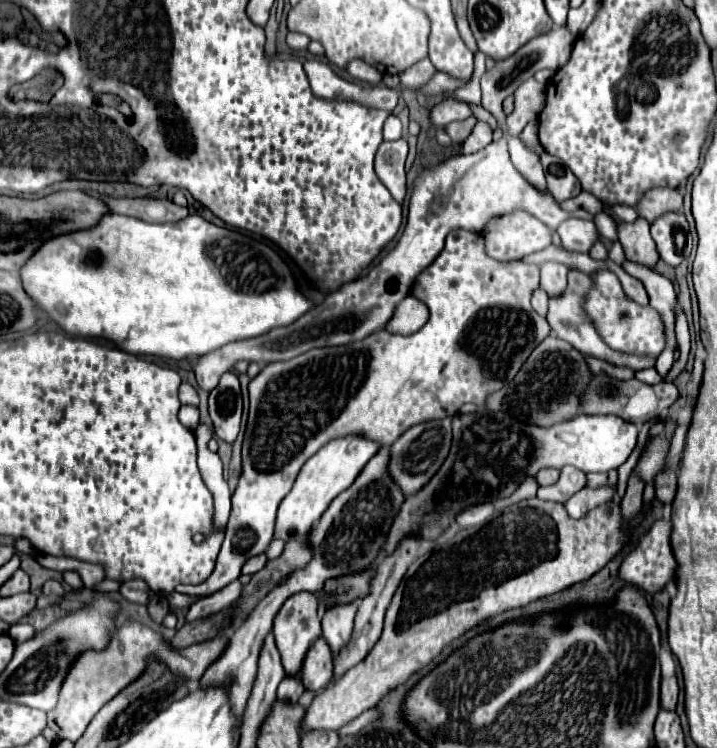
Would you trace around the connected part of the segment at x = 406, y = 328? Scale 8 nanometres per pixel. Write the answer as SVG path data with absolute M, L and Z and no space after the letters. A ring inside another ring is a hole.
M407 296L395 310L391 322L385 326L389 332L393 334L411 334L411 332L417 332L425 322L427 322L427 306L415 298L415 296Z

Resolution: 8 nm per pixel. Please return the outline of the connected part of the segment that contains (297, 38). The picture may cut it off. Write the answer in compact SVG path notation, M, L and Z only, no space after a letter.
M289 32L289 34L287 34L287 44L289 44L293 50L305 50L309 42L311 42L311 40L309 40L305 34L297 34L297 32Z

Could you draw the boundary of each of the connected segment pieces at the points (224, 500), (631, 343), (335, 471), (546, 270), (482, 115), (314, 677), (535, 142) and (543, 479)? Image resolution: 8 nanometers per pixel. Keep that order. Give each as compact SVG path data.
M199 422L199 426L195 428L199 470L207 488L213 492L213 498L215 498L215 522L219 528L223 528L227 524L229 510L231 510L231 490L223 478L223 466L221 466L219 456L207 448L207 442L211 438L213 438L211 428Z
M601 268L593 274L589 274L589 278L593 284L591 284L589 292L585 294L583 310L589 316L589 320L593 322L601 340L617 352L659 358L659 354L667 346L667 332L665 332L665 322L663 322L661 314L657 310L653 310L651 304L641 306L633 298L629 298L625 294L617 274L613 274L611 270Z
M341 436L341 438L327 442L317 454L313 454L303 464L291 492L279 504L275 538L291 540L291 538L301 538L301 536L309 534L309 530L321 518L321 514L327 510L331 500L355 482L359 472L379 452L379 448L381 448L379 442L373 442L365 436Z
M545 262L541 266L541 288L549 296L561 294L567 286L567 272L569 272L569 268L559 262Z
M471 104L471 108L473 110L474 116L481 121L487 122L492 130L494 131L497 127L497 121L494 118L494 116L488 112L486 109L484 109L482 106L475 106Z
M323 638L313 642L301 668L301 682L305 690L321 692L333 682L333 656Z
M533 120L533 122L529 122L529 126L525 128L519 135L521 141L531 152L535 152L537 156L541 156L543 152L545 152L545 148L541 146L541 142L539 142L539 122L537 120Z
M555 468L541 470L535 478L537 478L537 484L539 486L553 486L559 480L559 470L555 470Z

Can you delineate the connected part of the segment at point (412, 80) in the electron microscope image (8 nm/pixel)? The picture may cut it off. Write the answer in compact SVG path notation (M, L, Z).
M429 58L421 60L411 68L399 74L401 83L409 90L415 90L419 86L426 84L437 70L432 65Z

